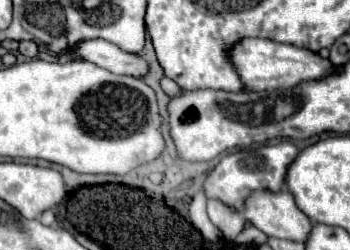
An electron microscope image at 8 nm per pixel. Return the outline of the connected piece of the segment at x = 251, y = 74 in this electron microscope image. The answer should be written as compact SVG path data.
M246 38L246 40L238 42L228 52L228 56L250 92L288 90L288 88L296 86L298 82L322 78L328 72L332 72L332 68L334 68L328 60L320 58L314 52L308 52L308 50L302 50L302 48L296 48L290 44L280 44L274 40L262 40L262 38Z

